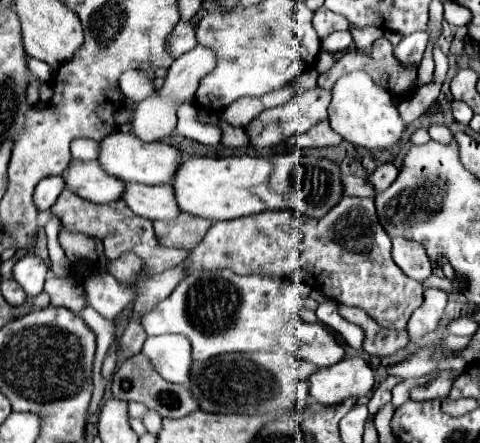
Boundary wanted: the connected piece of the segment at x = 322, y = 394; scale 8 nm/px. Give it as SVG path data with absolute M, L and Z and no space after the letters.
M344 357L340 363L312 373L310 397L324 405L336 405L346 397L362 397L374 385L374 375L364 357Z

